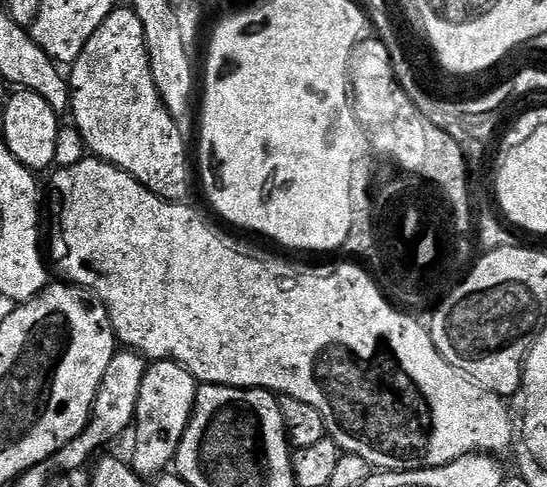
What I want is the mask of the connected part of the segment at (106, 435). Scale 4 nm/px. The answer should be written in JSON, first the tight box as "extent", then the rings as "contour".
{"extent":[52,348,146,470],"contour":[[[128,348],[113,355],[111,364],[103,375],[103,384],[99,384],[99,392],[93,401],[93,414],[89,422],[83,428],[83,432],[75,436],[75,440],[71,440],[71,444],[67,444],[58,454],[53,455],[52,465],[57,465],[61,470],[77,470],[85,465],[88,467],[99,452],[96,450],[108,442],[115,441],[125,429],[128,431],[134,425],[139,404],[139,388],[143,388],[146,365],[146,359]]]}

